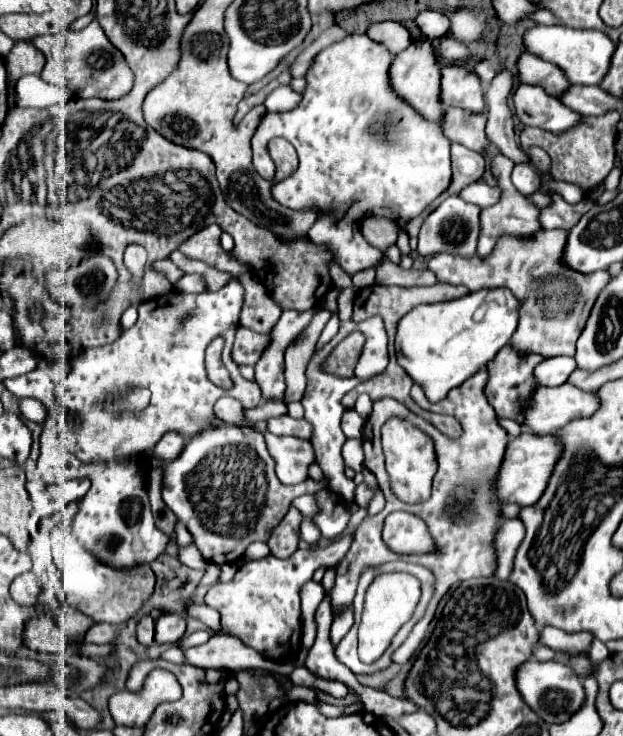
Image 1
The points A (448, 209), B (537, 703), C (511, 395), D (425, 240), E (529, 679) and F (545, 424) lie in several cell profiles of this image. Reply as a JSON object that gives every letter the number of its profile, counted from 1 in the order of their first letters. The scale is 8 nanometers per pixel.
{"A":1,"B":2,"C":3,"D":1,"E":2,"F":4}

